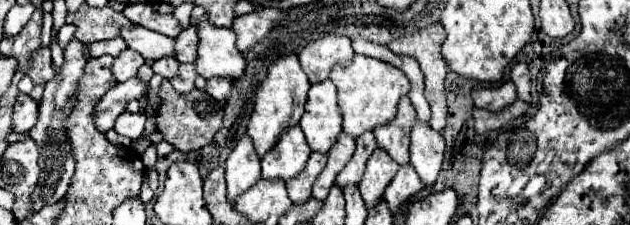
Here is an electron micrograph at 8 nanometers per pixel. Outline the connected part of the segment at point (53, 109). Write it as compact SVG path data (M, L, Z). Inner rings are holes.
M71 39L71 43L65 47L65 65L61 67L61 71L55 75L55 79L51 79L51 83L45 85L45 93L43 99L39 103L39 119L35 123L35 127L29 131L31 139L39 145L39 167L41 167L41 177L39 177L39 187L35 189L33 201L35 201L35 209L49 205L57 199L61 199L67 189L69 189L69 181L73 177L75 171L75 159L73 159L73 151L71 151L71 141L65 135L65 123L71 115L73 105L77 105L77 97L79 95L79 79L83 75L85 69L85 53L83 53L85 45L81 41Z

